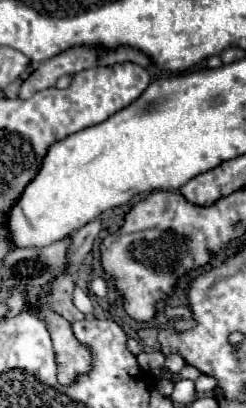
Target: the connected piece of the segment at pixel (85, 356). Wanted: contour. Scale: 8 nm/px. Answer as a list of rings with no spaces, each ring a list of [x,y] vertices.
[[[41,310],[37,314],[39,320],[45,322],[49,328],[53,350],[55,350],[55,362],[59,366],[57,378],[61,386],[73,386],[77,382],[77,376],[83,376],[91,370],[91,350],[89,346],[83,346],[71,332],[71,322],[67,322],[63,316],[59,316],[53,310]]]

